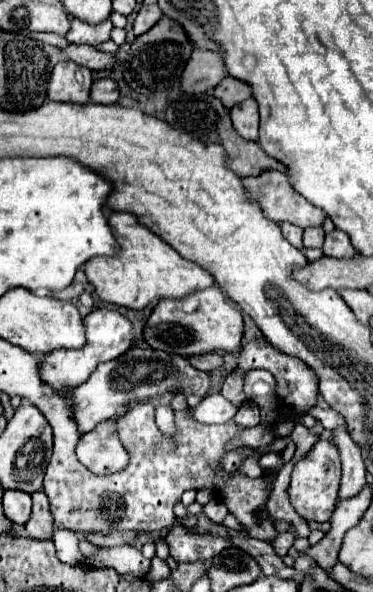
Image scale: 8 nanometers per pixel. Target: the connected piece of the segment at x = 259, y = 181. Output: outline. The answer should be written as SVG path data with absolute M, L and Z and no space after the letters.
M266 171L258 177L246 177L244 187L250 191L264 215L276 223L288 221L302 229L322 227L324 211L308 203L290 185L290 179L282 171Z

